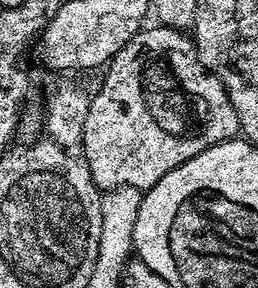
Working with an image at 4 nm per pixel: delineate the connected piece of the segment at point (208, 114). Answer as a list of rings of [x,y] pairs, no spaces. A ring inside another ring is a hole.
[[[154,24],[152,28],[142,28],[134,37],[130,37],[128,43],[113,56],[112,61],[108,62],[107,68],[104,70],[104,72],[106,71],[105,82],[102,83],[101,90],[97,94],[95,92],[92,94],[89,103],[89,114],[83,131],[83,139],[81,140],[83,150],[85,149],[83,160],[91,171],[91,179],[96,183],[98,190],[101,191],[118,189],[124,185],[135,187],[142,191],[150,189],[155,183],[159,183],[159,179],[163,179],[163,175],[167,175],[167,171],[187,163],[187,159],[199,155],[207,147],[218,145],[220,141],[236,138],[239,133],[235,107],[231,107],[231,99],[227,95],[221,80],[214,73],[210,73],[208,69],[205,69],[203,63],[197,58],[197,46],[182,30],[169,29],[166,25],[158,24]]]

